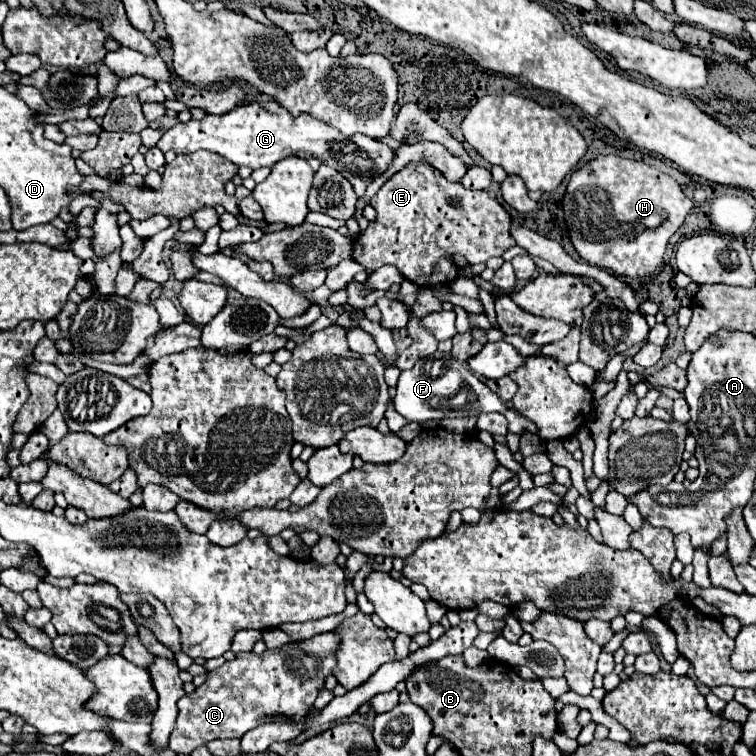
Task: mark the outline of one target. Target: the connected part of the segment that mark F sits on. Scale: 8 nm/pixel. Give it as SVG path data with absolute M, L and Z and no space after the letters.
M448 353L434 355L434 361L420 359L412 369L402 371L396 397L394 397L396 411L410 423L424 423L428 419L446 419L446 417L470 417L480 413L498 411L504 413L504 401L492 393L464 363L452 359Z

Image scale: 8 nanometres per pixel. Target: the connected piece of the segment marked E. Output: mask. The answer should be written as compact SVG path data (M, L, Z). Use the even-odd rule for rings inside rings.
M428 163L404 165L378 189L370 205L378 217L354 241L354 261L370 273L382 265L394 265L418 287L450 285L458 275L450 261L452 253L466 257L470 265L478 265L516 245L510 237L508 211L488 191L472 191L464 189L462 183L450 183Z

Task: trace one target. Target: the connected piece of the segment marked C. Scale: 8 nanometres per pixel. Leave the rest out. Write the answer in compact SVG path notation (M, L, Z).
M338 631L318 633L306 641L286 643L280 649L266 649L262 655L254 653L240 653L234 661L226 661L216 671L210 671L204 685L196 687L190 695L184 695L178 701L178 721L170 733L170 749L174 753L192 753L196 747L212 741L212 739L226 739L226 737L242 737L246 731L254 729L258 721L266 715L286 715L292 719L300 719L306 715L310 705L314 703L318 691L324 687L324 679L336 667L336 649L340 645Z

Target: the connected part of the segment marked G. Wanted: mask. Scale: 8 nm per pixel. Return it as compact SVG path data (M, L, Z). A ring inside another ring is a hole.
M274 101L238 105L224 115L206 115L200 121L178 123L160 137L156 147L162 153L172 149L178 155L206 149L218 153L234 165L246 165L250 169L272 167L278 159L288 155L298 155L302 159L316 157L322 165L330 165L340 171L352 183L358 197L364 195L366 185L376 175L386 171L388 163L394 159L394 149L378 139L370 139L362 133L346 137L336 127L328 127L328 123L322 123L312 115L288 115L288 111L284 111L284 107Z

